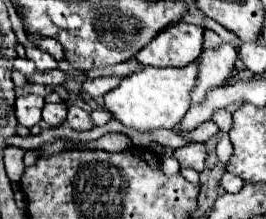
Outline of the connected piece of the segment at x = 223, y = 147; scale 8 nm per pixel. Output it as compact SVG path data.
M222 138L222 141L218 142L216 147L216 154L219 162L225 166L233 154L233 146L229 141L229 138Z

